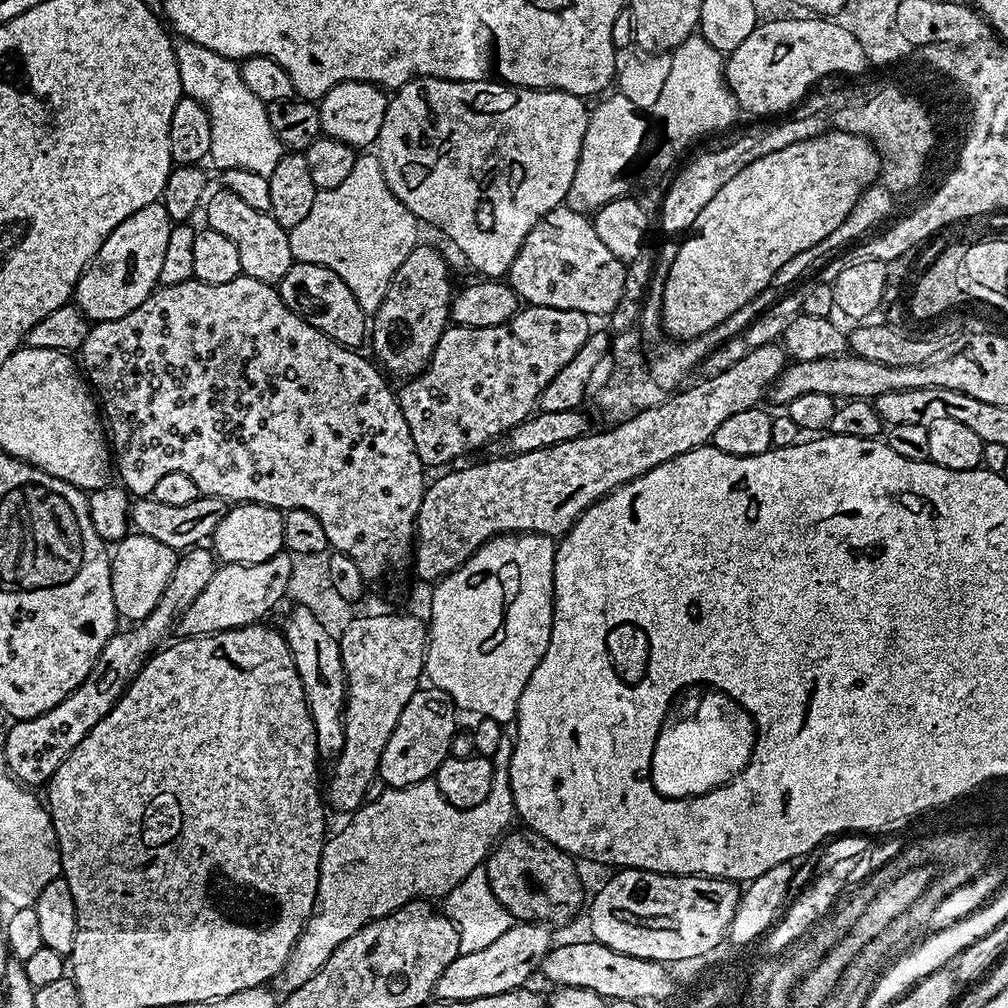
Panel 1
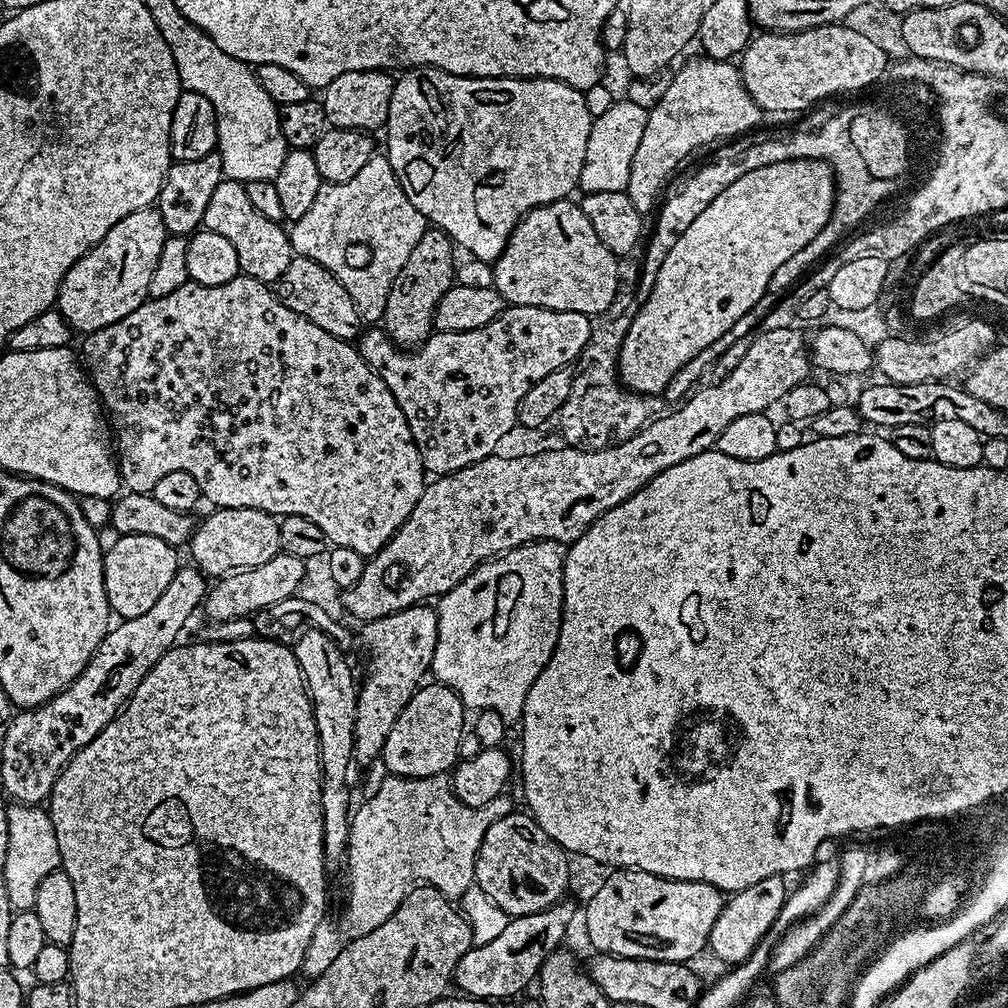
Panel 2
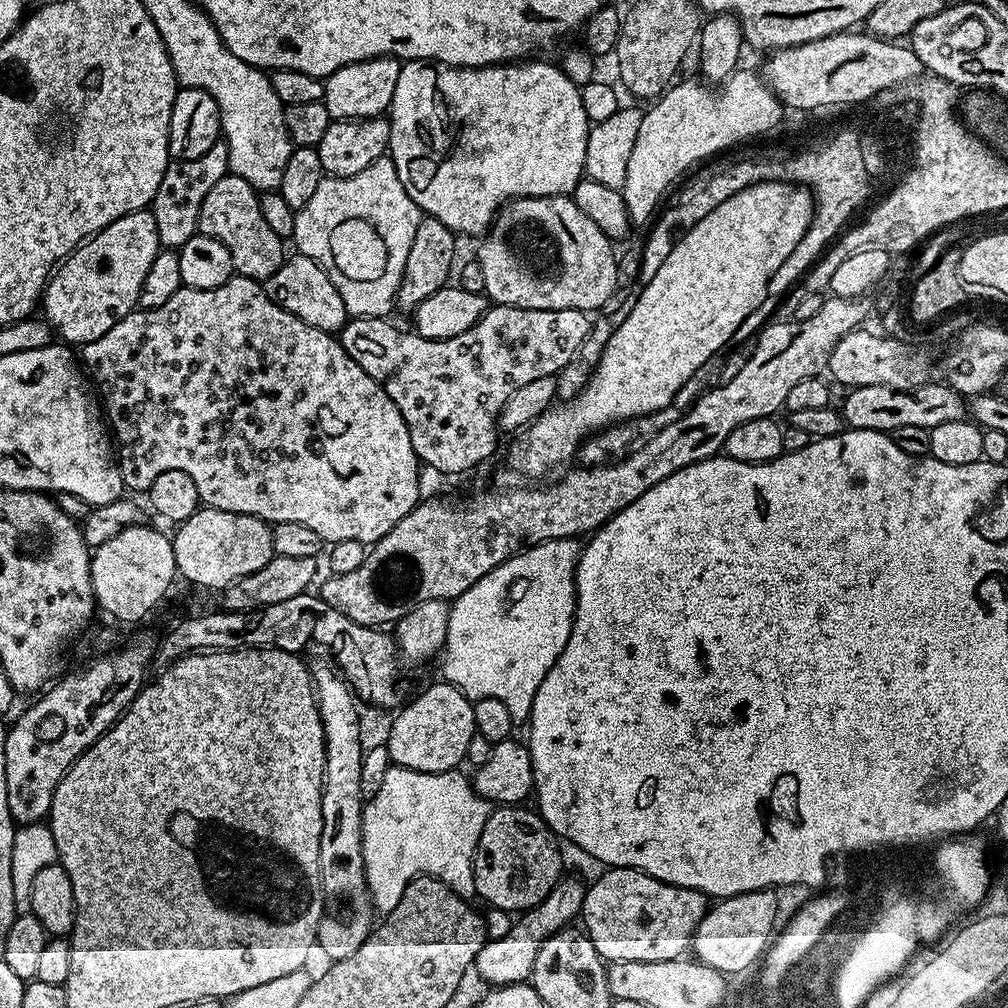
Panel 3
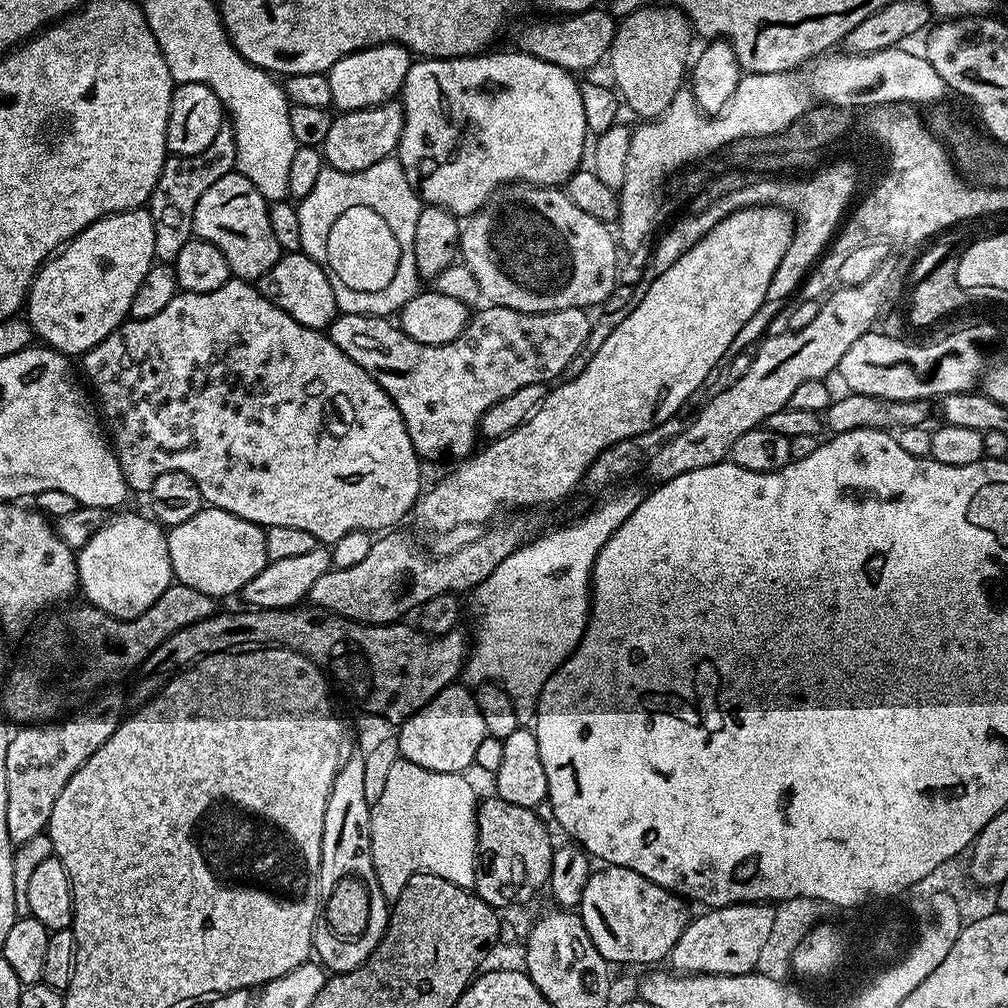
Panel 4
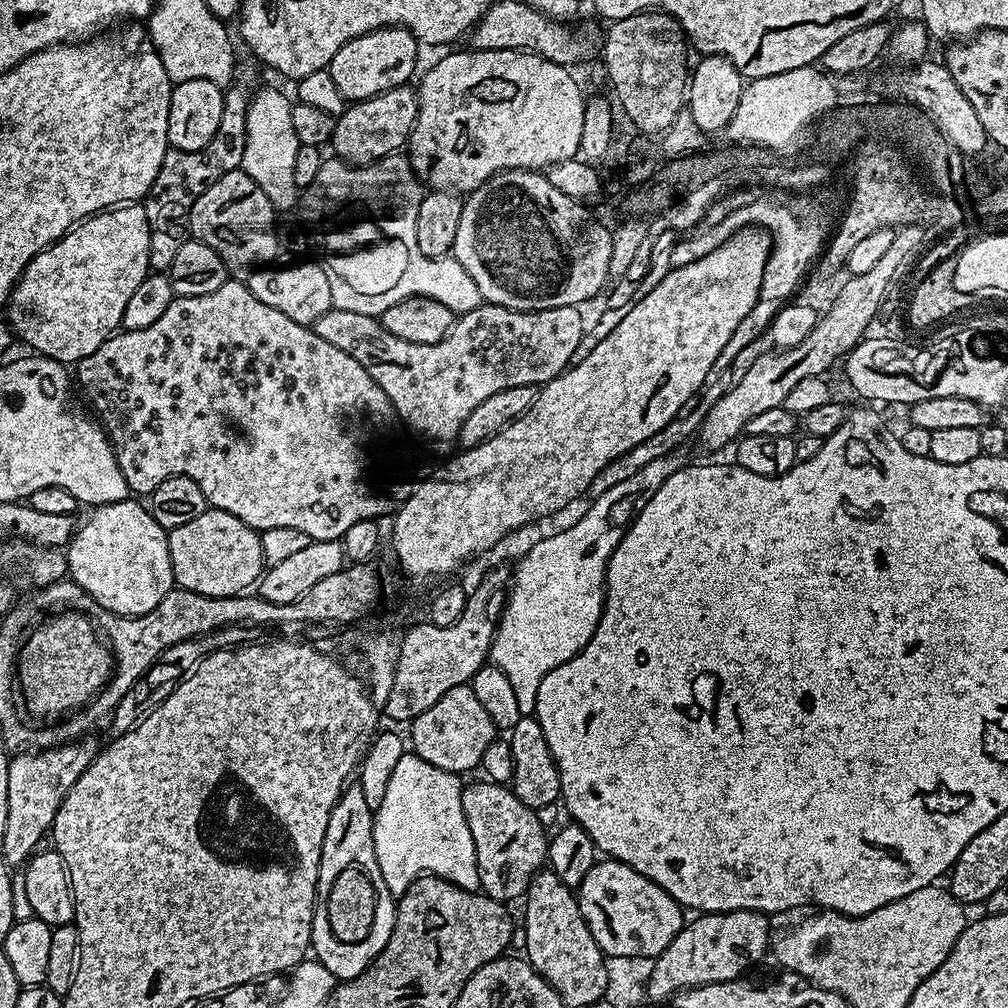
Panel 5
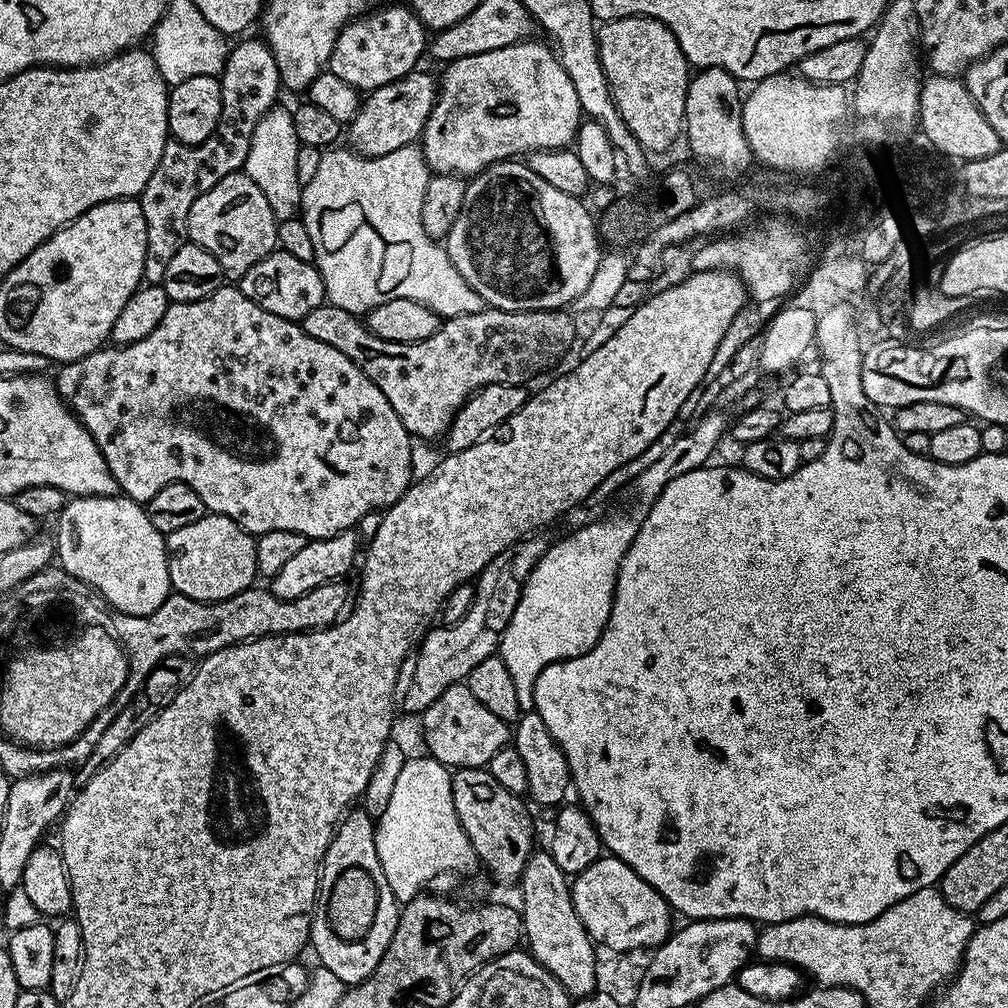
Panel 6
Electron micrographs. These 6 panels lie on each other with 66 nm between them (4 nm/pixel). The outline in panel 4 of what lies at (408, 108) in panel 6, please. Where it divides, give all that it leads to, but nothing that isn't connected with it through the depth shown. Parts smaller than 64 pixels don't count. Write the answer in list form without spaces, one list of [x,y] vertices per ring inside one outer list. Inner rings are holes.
[[[393,98],[373,108],[333,115],[326,142],[322,145],[324,163],[339,172],[361,172],[374,162],[389,159],[399,149],[404,125],[404,106]]]

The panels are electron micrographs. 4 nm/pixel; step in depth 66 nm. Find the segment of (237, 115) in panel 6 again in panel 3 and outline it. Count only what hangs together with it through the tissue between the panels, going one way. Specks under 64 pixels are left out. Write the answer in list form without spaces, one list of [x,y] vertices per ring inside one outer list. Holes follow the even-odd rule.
[[[222,138],[216,140],[214,146],[210,146],[210,150],[198,158],[169,159],[166,174],[162,174],[162,182],[158,182],[158,190],[150,205],[158,238],[165,249],[178,250],[190,242],[192,236],[197,235],[202,202],[206,202],[206,194],[210,194],[215,184],[222,182],[226,175],[229,175],[228,143]]]

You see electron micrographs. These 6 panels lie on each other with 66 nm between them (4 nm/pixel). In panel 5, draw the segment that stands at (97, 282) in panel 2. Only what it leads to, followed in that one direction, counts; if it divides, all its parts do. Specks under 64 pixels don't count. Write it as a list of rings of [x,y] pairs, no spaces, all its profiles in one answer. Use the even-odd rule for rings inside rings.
[[[133,202],[98,212],[80,221],[76,227],[51,246],[42,249],[20,275],[8,297],[6,319],[12,326],[15,339],[29,344],[33,353],[59,360],[65,366],[75,365],[82,358],[94,354],[102,342],[122,325],[122,310],[134,295],[142,278],[150,274],[150,222],[143,203]]]

